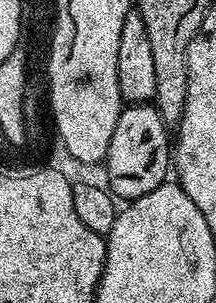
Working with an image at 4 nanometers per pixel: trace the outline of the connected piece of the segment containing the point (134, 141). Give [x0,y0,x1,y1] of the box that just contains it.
[102,104,170,202]

